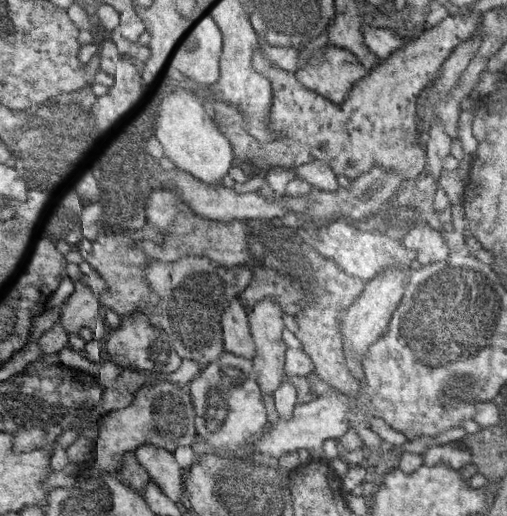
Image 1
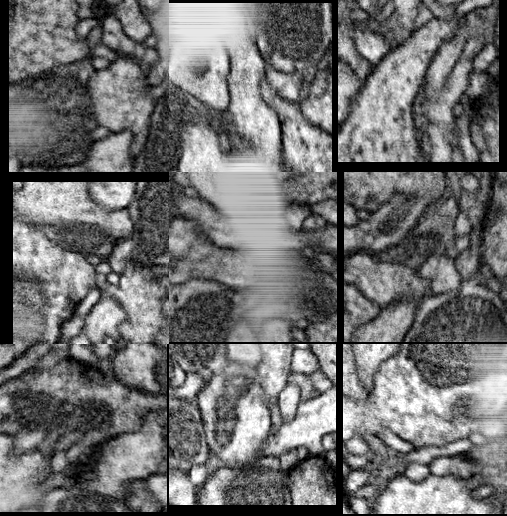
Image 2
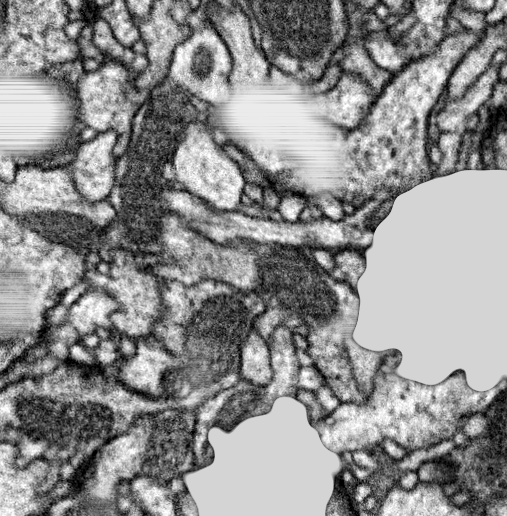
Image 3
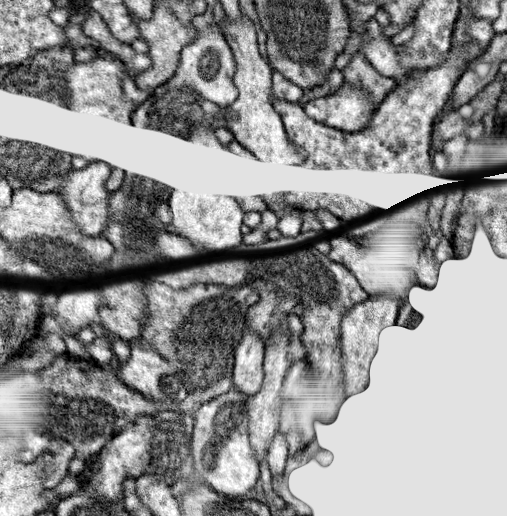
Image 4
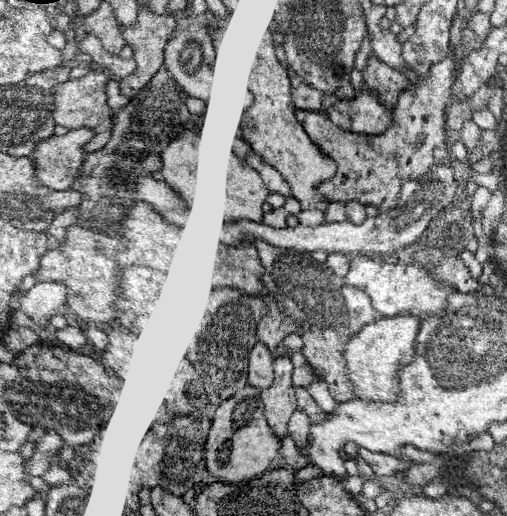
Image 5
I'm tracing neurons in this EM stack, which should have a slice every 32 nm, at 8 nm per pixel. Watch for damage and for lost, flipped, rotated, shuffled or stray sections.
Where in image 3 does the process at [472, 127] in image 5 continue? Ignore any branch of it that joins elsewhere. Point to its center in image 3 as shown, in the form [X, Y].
[449, 145]

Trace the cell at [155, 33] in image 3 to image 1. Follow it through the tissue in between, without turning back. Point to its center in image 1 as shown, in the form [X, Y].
[163, 19]

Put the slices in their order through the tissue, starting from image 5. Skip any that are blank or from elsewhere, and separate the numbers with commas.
5, 4, 3, 2, 1

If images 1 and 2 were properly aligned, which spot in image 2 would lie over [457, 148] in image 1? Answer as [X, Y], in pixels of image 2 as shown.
[460, 157]

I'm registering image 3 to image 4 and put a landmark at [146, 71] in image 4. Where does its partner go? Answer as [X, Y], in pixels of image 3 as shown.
[144, 74]

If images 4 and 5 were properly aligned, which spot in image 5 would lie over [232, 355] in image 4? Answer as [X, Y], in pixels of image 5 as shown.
[247, 356]

